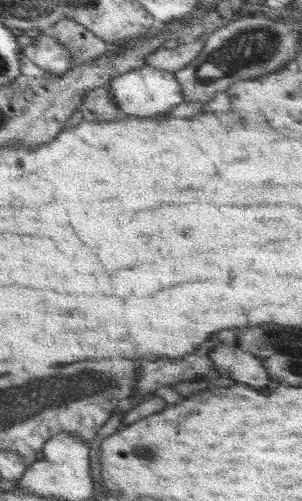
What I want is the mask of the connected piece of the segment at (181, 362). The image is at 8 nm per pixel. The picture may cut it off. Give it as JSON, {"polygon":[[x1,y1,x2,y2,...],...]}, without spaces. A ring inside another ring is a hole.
{"polygon":[[223,330,219,334,211,334,203,344,185,356,174,358,159,358,141,366,136,380,136,396,144,399,158,388,175,385,177,382,198,380,201,375,213,370,208,354,219,345,231,348,237,346,237,330]]}

